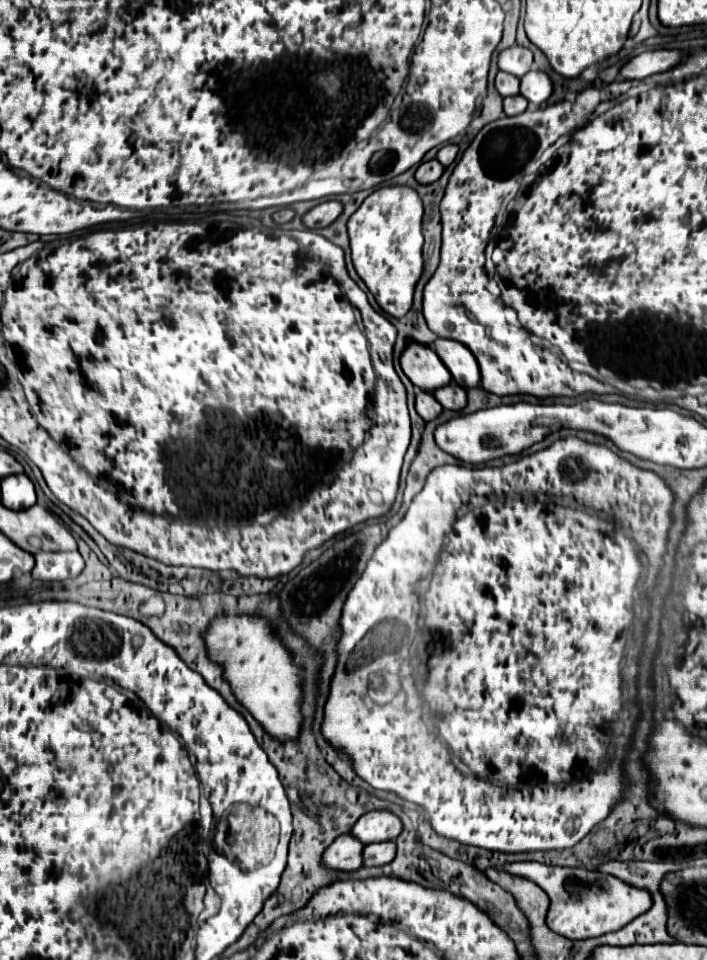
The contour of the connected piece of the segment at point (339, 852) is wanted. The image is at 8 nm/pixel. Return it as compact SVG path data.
M345 834L327 846L321 856L321 866L331 870L355 872L361 868L361 850L363 844L357 842L357 838L353 838L351 834Z

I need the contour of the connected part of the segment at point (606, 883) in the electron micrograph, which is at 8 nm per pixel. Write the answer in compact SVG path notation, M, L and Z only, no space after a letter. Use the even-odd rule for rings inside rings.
M513 862L501 866L499 870L541 884L551 898L547 926L569 940L585 940L615 932L651 906L651 896L647 890L637 890L613 876L605 876L601 872L585 868L557 868L539 862Z

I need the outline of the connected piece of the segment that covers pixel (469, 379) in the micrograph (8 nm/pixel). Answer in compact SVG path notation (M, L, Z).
M437 338L433 342L433 348L437 350L437 356L443 358L445 366L449 368L453 380L459 386L465 386L465 388L479 386L479 382L481 382L479 364L477 364L475 356L469 352L469 348L461 346L461 342L445 340L445 338Z

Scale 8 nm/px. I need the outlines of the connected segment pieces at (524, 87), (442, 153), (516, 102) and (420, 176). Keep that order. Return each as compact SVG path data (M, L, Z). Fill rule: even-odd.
M531 70L529 74L525 74L521 78L521 96L525 96L529 102L533 104L543 104L549 96L551 96L551 80L545 72L539 70Z
M447 144L443 146L439 152L437 152L437 160L443 164L443 166L449 166L457 156L457 146L455 144Z
M509 96L509 98L503 98L503 110L507 116L517 116L521 112L527 110L527 100L521 98L521 96Z
M437 160L423 162L423 164L417 168L417 172L415 172L415 180L417 180L419 184L433 184L435 180L441 178L443 170L445 170L445 168L443 168Z

